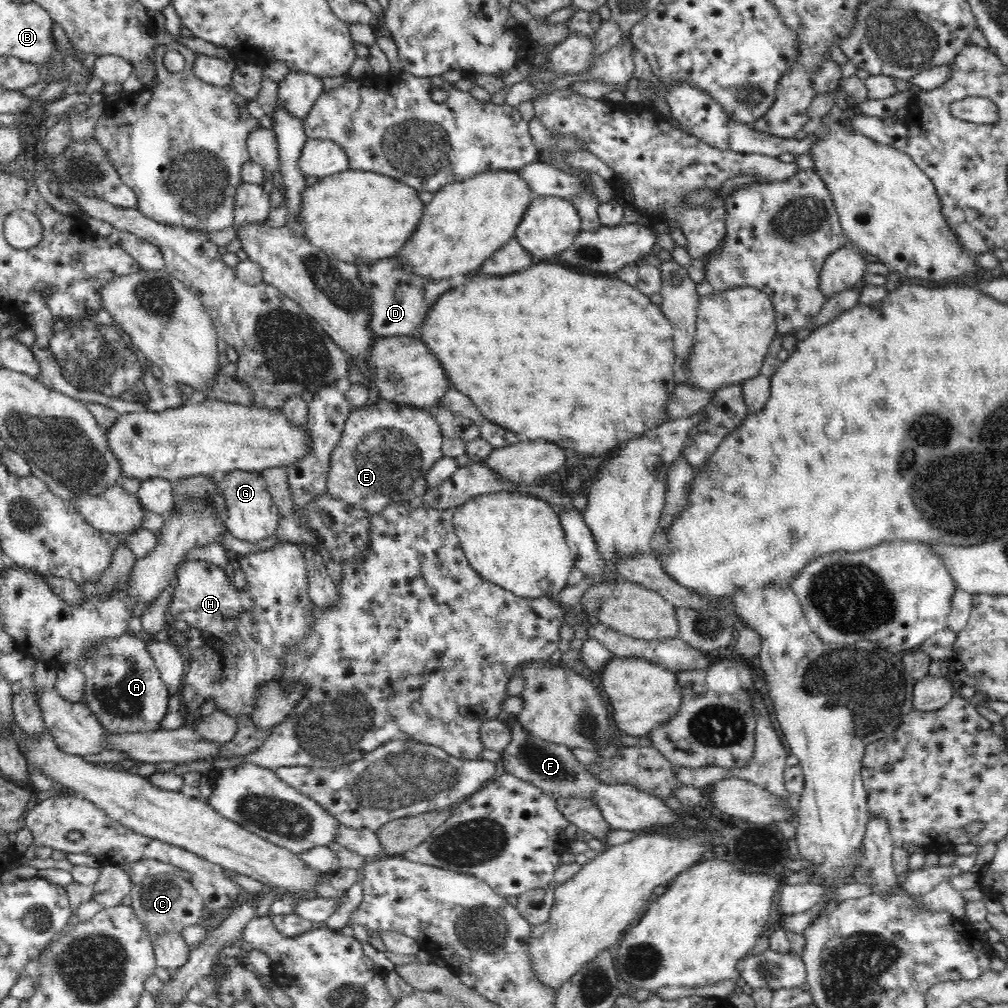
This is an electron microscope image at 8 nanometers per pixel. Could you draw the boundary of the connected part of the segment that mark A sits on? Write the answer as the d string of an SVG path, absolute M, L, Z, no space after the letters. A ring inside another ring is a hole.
M135 635L101 639L76 666L84 673L84 696L78 704L86 706L108 733L154 732L166 716L171 694L148 650L148 642Z

